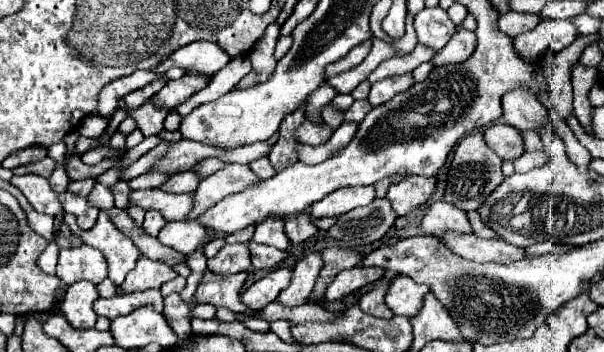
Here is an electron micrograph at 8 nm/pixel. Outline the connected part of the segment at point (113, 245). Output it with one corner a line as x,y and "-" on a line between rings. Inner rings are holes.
104,210
100,212
94,228
90,230
80,229
76,217
69,213
63,214
62,222
68,226
72,234
80,236
84,244
104,254
108,262
108,278
116,286
120,286
126,274
134,268
136,260
140,258
140,250
134,246
134,242
112,224
112,220
106,216

